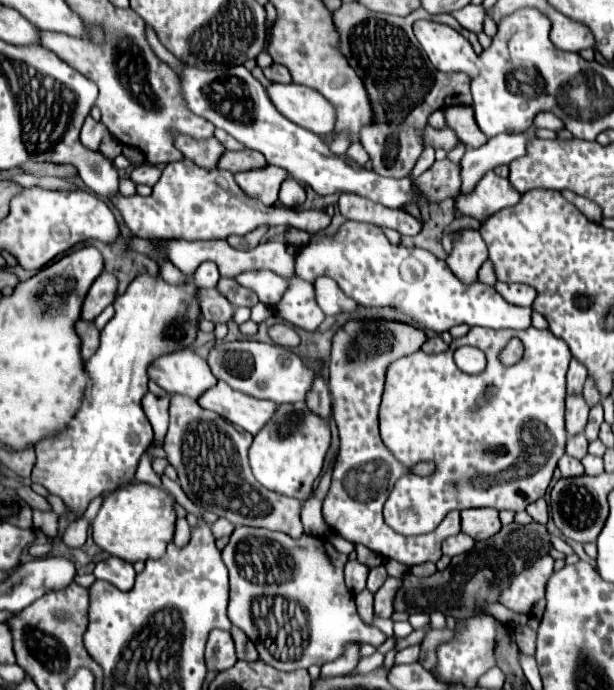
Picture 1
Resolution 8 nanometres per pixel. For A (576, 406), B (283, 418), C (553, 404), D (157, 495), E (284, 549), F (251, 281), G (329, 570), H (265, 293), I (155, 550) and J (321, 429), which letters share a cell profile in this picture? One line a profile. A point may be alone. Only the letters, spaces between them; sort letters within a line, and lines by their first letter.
A
B J
C
D I
E G
F H

